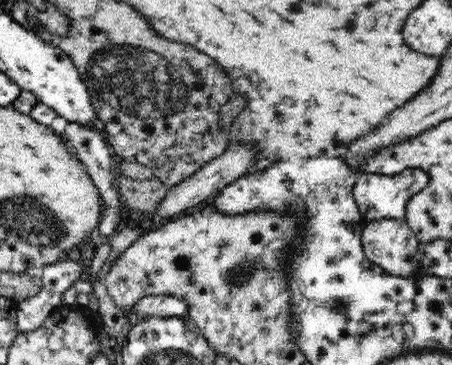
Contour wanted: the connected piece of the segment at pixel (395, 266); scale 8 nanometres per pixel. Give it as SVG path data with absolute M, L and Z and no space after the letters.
M398 213L392 219L368 221L362 232L362 244L366 258L386 272L404 277L416 272L415 254L419 242Z

